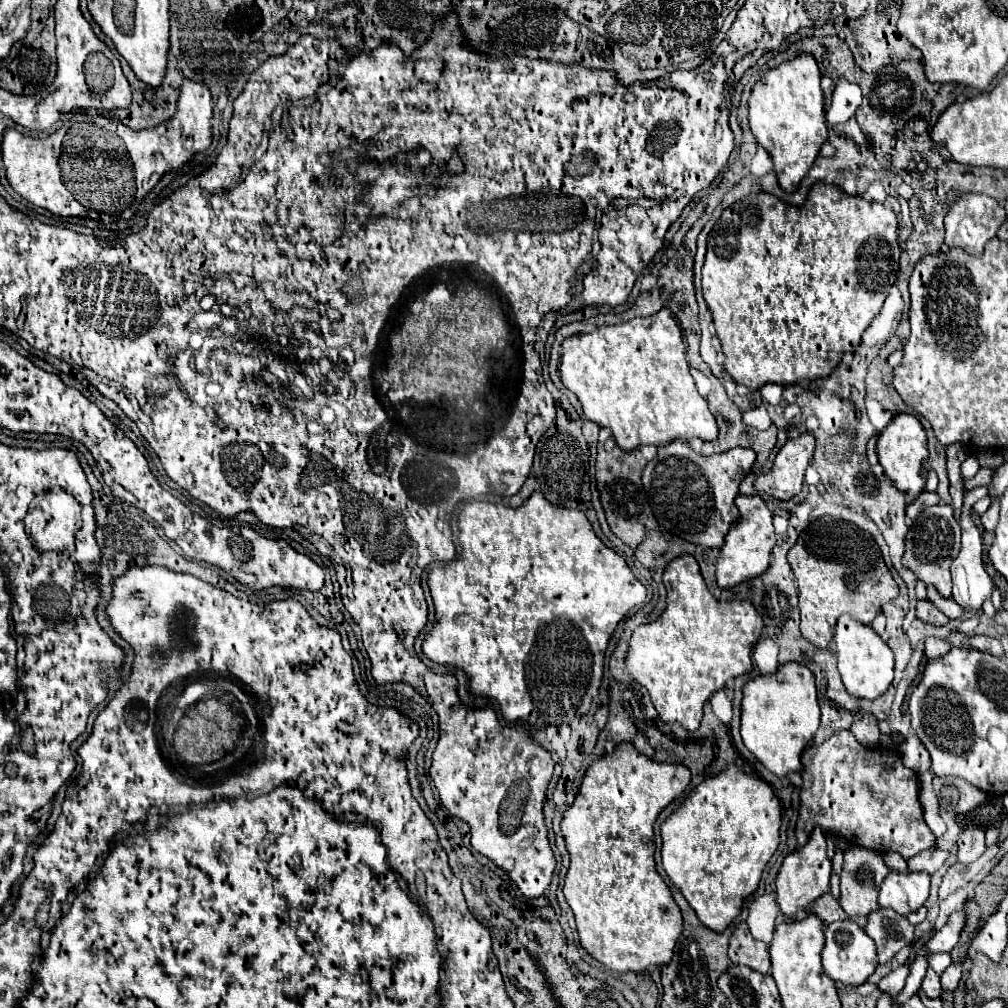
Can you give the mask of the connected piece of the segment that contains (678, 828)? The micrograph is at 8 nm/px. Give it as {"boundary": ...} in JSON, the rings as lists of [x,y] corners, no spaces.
{"boundary":[[[727,766],[721,774],[703,780],[661,824],[663,868],[707,928],[723,932],[741,914],[745,898],[757,890],[761,874],[779,846],[779,826],[781,802],[773,788],[761,778],[747,776],[737,766]]]}

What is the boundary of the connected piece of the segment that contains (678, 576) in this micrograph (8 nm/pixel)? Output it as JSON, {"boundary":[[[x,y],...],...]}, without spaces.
{"boundary":[[[691,554],[677,556],[667,564],[663,572],[663,584],[667,588],[667,608],[659,620],[637,626],[633,630],[629,650],[625,654],[625,666],[629,674],[649,690],[651,702],[657,708],[661,720],[679,722],[687,730],[697,730],[703,716],[703,704],[709,700],[709,696],[723,688],[729,678],[751,672],[751,650],[761,636],[763,620],[749,600],[715,600],[703,582],[697,560]]]}

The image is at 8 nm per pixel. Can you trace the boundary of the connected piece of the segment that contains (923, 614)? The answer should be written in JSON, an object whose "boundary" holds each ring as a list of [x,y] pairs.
{"boundary":[[[929,600],[917,602],[917,618],[927,622],[927,624],[933,624],[933,626],[943,626],[949,622],[949,618],[943,612],[939,612]]]}

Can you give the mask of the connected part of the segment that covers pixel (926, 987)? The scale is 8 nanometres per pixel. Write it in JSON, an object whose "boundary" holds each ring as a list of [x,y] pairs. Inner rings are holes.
{"boundary":[[[929,968],[929,970],[927,970],[927,976],[925,976],[923,984],[921,984],[921,990],[925,992],[925,996],[927,996],[927,998],[939,998],[939,996],[941,996],[939,974],[937,974],[933,968]]]}

